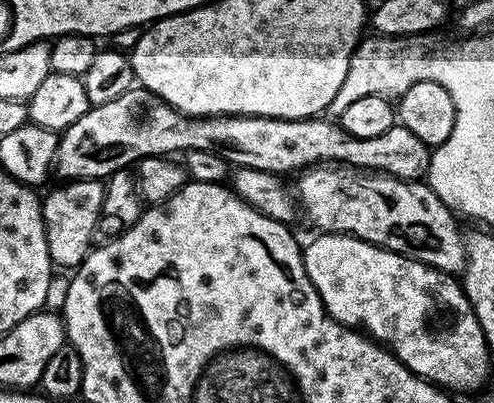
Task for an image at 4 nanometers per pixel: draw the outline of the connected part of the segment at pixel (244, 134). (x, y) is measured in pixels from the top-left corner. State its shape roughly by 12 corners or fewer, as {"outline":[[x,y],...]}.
{"outline":[[134,86],[60,133],[62,181],[216,152],[276,174],[336,162],[400,180],[431,149],[395,126],[184,116]]}

